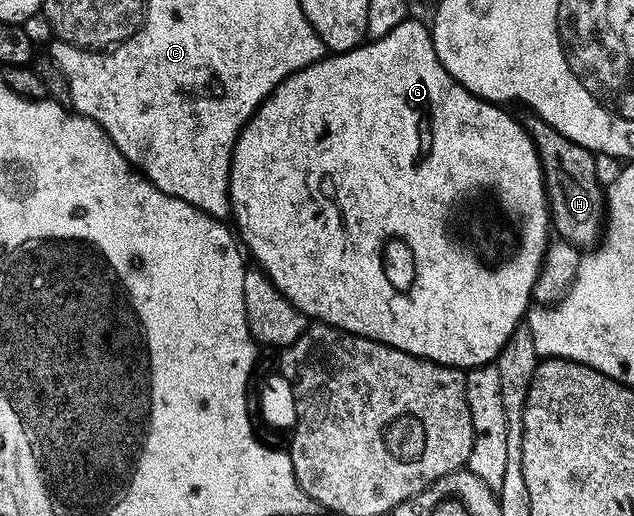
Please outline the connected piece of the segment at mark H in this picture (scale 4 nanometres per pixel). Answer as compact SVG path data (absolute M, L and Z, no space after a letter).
M528 115L522 124L532 136L536 154L544 166L551 228L560 232L559 240L569 241L581 251L591 250L601 240L606 225L606 189L596 178L593 150L561 137L538 116Z

